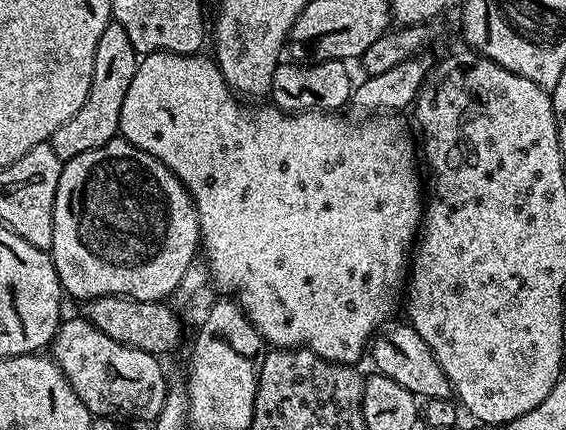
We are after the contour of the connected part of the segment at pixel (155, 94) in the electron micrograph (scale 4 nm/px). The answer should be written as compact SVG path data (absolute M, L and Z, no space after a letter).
M150 53L140 58L139 64L132 70L129 77L129 85L125 88L125 98L123 99L123 111L121 112L120 136L126 141L130 141L136 149L141 149L145 153L149 153L156 161L161 161L170 169L174 175L181 181L181 186L189 192L189 197L193 201L193 206L197 212L197 228L199 230L199 245L205 251L203 257L204 264L208 268L208 276L211 278L212 284L217 284L222 289L222 294L235 295L245 314L249 316L249 322L256 327L261 333L262 338L266 342L270 341L270 346L280 347L282 349L303 348L310 349L315 355L319 355L328 361L336 361L339 365L353 365L361 357L361 352L366 352L367 346L370 344L371 338L390 320L389 317L397 309L397 288L402 288L403 278L407 273L407 258L410 256L411 250L415 245L415 238L419 233L419 222L423 217L422 202L417 202L417 173L413 170L413 153L409 150L409 141L405 138L405 125L400 121L397 115L381 115L376 118L374 125L361 125L365 123L353 123L357 125L344 125L340 121L340 116L334 115L329 111L306 111L303 113L286 113L276 107L268 107L269 109L261 109L258 113L244 113L241 105L236 101L233 89L230 88L228 82L225 81L224 75L218 69L216 60L205 58L205 55L186 55L183 53Z

